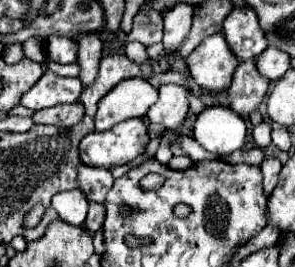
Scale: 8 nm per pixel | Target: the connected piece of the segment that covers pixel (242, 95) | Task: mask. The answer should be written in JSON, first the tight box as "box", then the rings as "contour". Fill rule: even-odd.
{"box":[227,61,269,117],"contour":[[[255,61],[239,63],[233,75],[233,85],[227,91],[231,103],[229,107],[239,115],[249,117],[263,101],[267,93],[267,85],[269,81],[257,73]]]}

